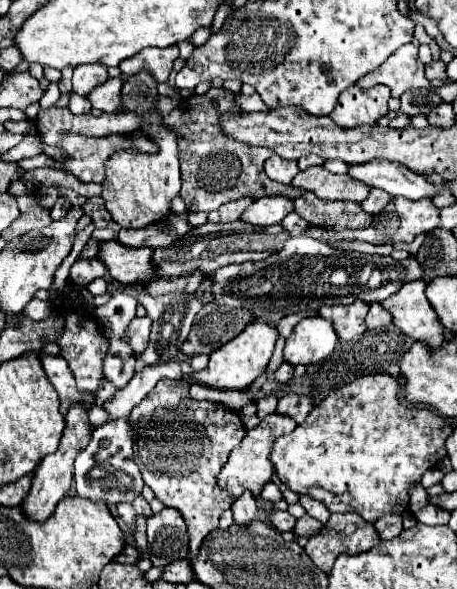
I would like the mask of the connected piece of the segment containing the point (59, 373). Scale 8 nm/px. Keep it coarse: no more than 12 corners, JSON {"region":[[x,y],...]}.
{"region":[[41,354],[48,379],[56,381],[62,407],[94,405],[92,393],[78,393],[64,357]]}

